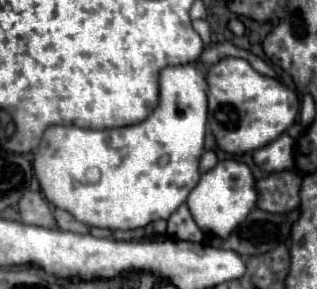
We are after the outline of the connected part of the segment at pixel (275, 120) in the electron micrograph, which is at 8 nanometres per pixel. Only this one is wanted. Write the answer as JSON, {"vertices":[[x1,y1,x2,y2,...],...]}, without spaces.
{"vertices":[[227,57,207,69,209,123,217,145,227,153,245,153,267,145,287,131,299,115,299,97,279,79,257,73,245,59]]}

